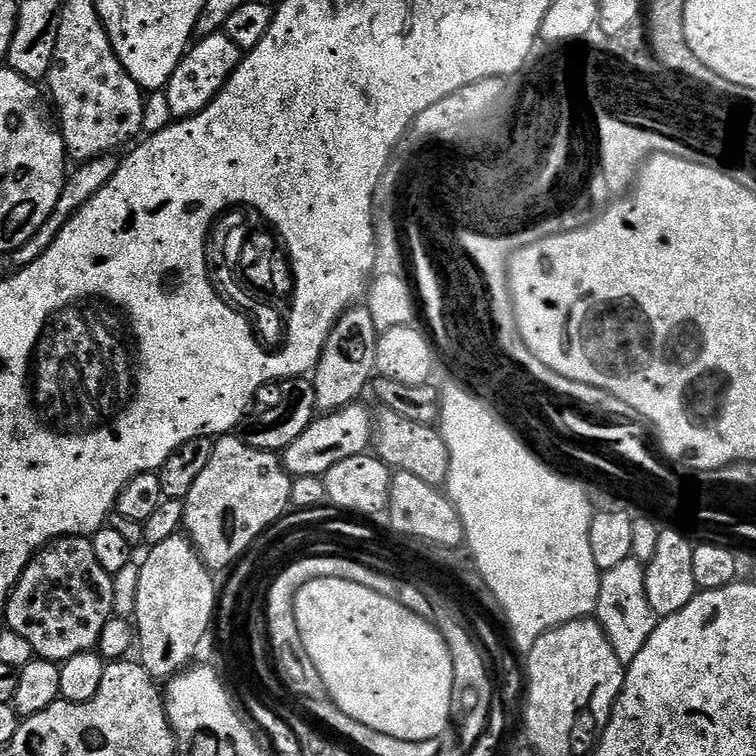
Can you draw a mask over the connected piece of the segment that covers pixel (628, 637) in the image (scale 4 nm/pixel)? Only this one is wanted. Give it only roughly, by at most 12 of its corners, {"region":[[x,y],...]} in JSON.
{"region":[[645,565],[601,575],[595,615],[620,663],[658,623]]}

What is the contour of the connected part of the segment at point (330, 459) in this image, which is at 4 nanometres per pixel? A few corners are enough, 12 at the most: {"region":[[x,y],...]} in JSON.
{"region":[[360,402],[317,415],[282,459],[293,477],[323,477],[365,455],[374,416]]}

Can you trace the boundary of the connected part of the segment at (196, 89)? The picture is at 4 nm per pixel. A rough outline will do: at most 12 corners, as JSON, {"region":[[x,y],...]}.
{"region":[[221,30],[199,37],[168,80],[172,117],[210,106],[240,65]]}

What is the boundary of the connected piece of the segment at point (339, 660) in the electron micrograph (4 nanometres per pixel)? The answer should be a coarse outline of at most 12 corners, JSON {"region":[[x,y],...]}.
{"region":[[318,578],[296,621],[327,699],[422,742],[452,716],[431,619]]}

